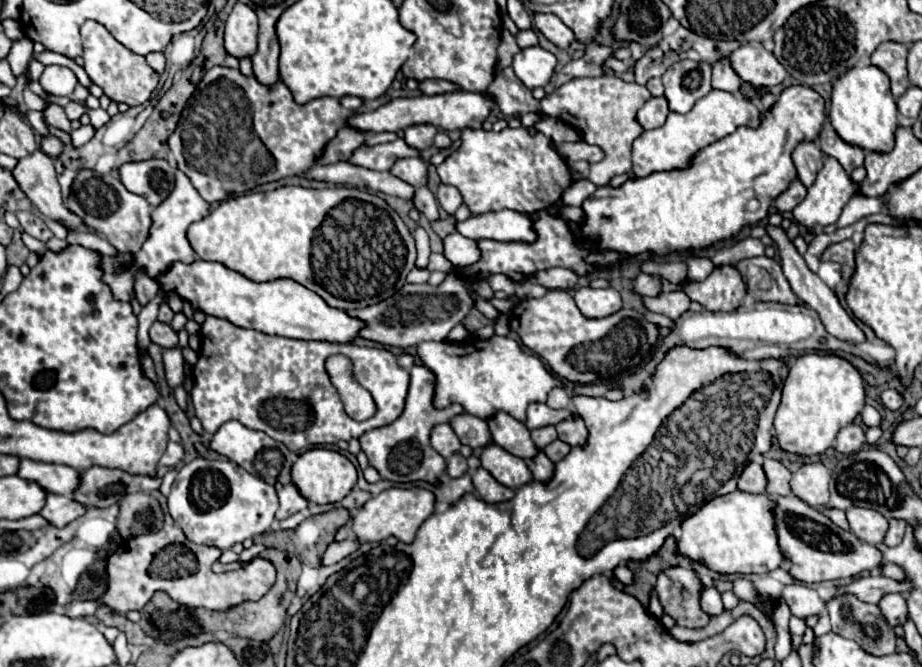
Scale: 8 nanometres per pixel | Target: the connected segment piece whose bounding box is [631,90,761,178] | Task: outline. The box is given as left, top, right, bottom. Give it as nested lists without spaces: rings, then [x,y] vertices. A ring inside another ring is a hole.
[[[711,90],[703,100],[699,100],[695,104],[695,108],[691,112],[687,112],[687,114],[671,112],[667,122],[661,128],[645,130],[639,138],[635,138],[631,172],[641,178],[641,176],[649,176],[651,172],[687,168],[687,160],[691,160],[691,156],[695,156],[695,152],[713,144],[715,140],[729,136],[739,126],[757,128],[759,120],[761,120],[761,112],[741,94]]]

